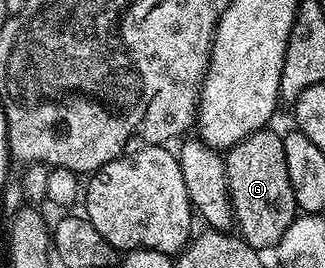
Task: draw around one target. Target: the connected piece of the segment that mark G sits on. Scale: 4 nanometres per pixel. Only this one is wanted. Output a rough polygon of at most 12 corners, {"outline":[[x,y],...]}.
{"outline":[[280,131],[224,153],[236,231],[273,250],[299,215]]}

